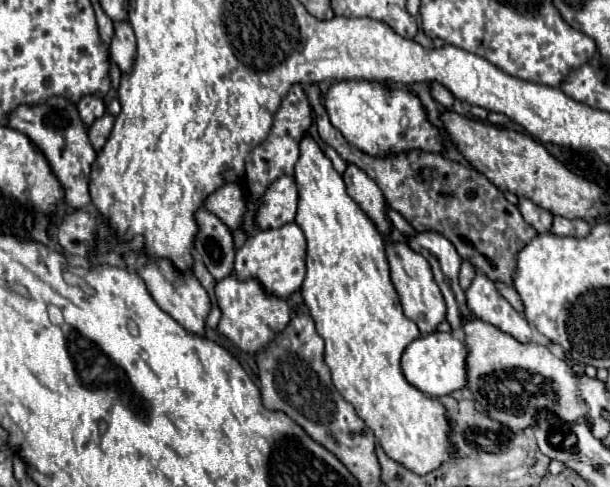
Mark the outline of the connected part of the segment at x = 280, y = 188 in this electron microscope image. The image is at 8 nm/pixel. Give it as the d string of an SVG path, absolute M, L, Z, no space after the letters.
M281 176L263 196L263 208L259 208L259 228L279 228L287 222L295 222L299 204L299 192L293 176Z

